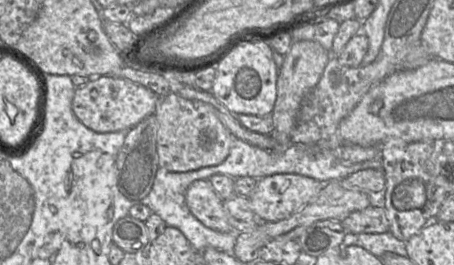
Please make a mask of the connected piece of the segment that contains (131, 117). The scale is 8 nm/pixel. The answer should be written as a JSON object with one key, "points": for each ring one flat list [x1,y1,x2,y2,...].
{"points":[[110,75,90,79,86,85,76,88,72,101,74,115,90,130,97,133,128,131,154,114,159,96,148,88]]}

